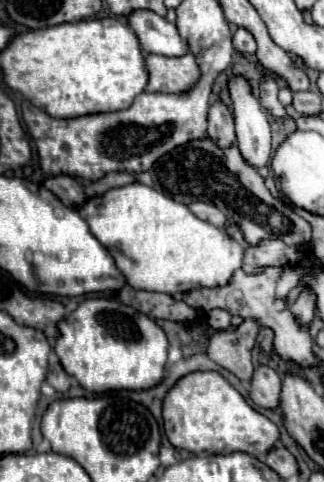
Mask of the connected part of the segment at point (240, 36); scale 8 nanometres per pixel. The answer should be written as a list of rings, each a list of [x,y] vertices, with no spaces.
[[[238,28],[232,36],[232,44],[238,52],[242,52],[244,56],[246,54],[252,54],[256,50],[256,42],[254,42],[254,36],[246,30],[246,28]]]

